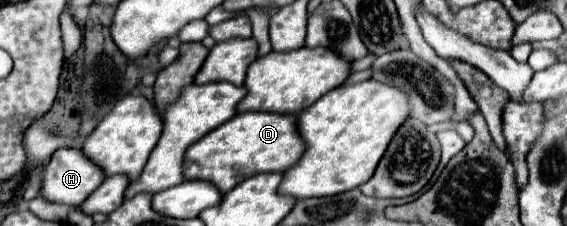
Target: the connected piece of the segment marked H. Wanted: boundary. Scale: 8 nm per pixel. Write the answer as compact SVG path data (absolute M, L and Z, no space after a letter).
M58 149L44 175L42 175L42 197L46 197L48 201L54 201L54 203L64 203L64 205L70 205L70 207L78 207L84 203L86 197L92 195L92 191L106 179L104 171L94 163L90 161L80 149Z

